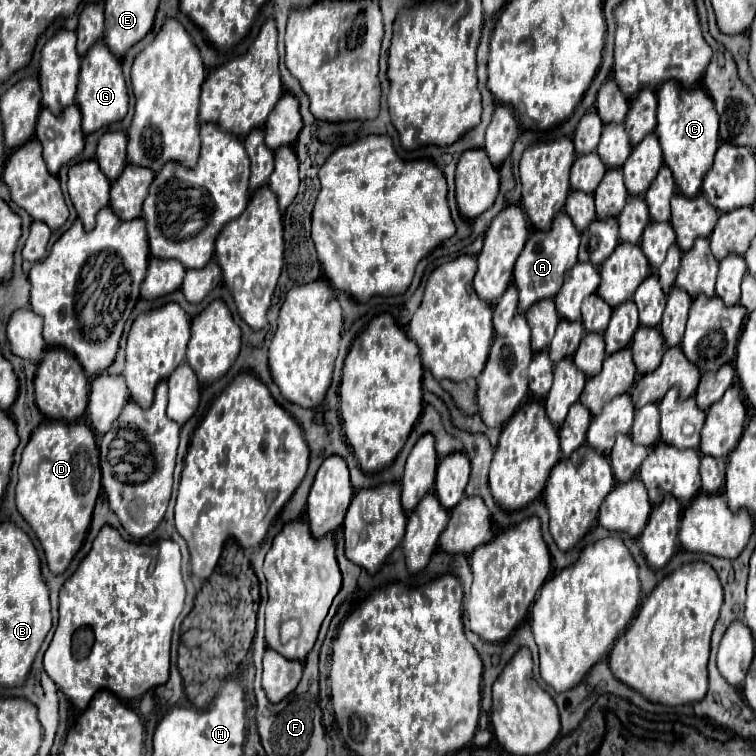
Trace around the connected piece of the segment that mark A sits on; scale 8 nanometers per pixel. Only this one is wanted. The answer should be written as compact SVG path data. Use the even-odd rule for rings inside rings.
M559 212L559 216L555 216L551 230L533 232L529 236L523 252L515 262L513 272L513 284L519 292L519 308L523 312L527 312L527 308L531 308L535 300L553 298L559 292L565 272L571 270L577 262L577 248L579 248L579 232L565 212Z

